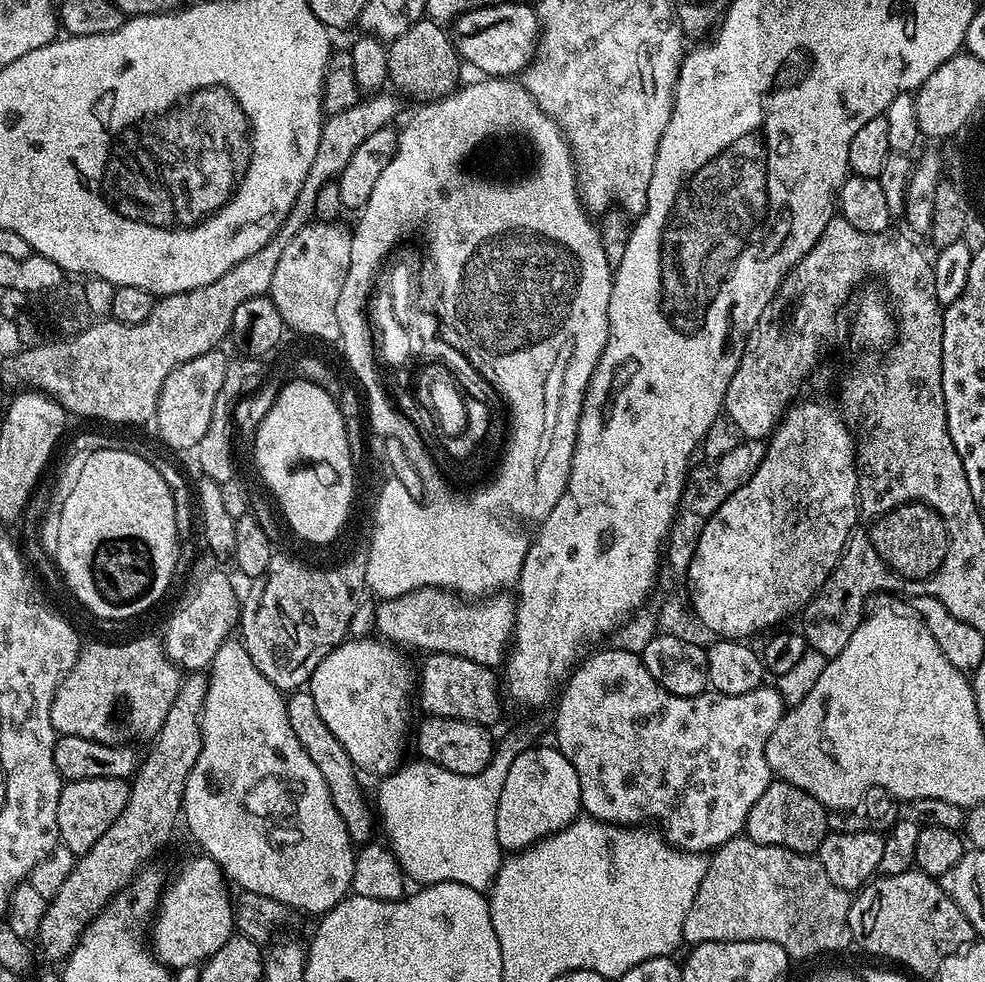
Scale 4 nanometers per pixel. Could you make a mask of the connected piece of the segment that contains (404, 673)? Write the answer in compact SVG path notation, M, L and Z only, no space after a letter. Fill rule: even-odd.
M375 638L376 640L352 640L345 639L344 643L332 649L330 654L326 654L326 658L322 658L322 662L318 662L318 666L314 670L311 680L308 681L307 691L312 693L314 698L314 706L318 706L318 714L322 714L322 722L326 722L326 726L330 726L330 734L334 734L334 738L338 738L338 742L342 742L342 746L346 750L346 754L350 754L352 763L356 765L361 773L373 772L376 778L383 778L390 775L400 767L404 756L404 735L409 735L410 724L408 728L408 691L414 688L414 668L408 665L408 660L403 651L395 644L389 644L383 638Z

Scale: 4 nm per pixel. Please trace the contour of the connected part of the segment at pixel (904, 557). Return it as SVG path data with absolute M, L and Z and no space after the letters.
M926 504L894 506L894 510L875 517L871 524L867 533L878 558L882 558L884 565L898 574L898 578L902 578L907 588L917 578L934 574L934 568L940 564L946 550L946 529L934 508Z

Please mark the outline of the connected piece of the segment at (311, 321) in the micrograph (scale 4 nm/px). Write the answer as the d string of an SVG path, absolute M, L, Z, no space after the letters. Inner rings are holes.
M313 222L290 238L286 250L282 250L282 258L278 258L270 289L274 306L278 306L278 314L284 319L285 329L292 331L293 328L304 336L317 336L320 340L339 341L336 307L350 266L351 245L352 232L340 224Z

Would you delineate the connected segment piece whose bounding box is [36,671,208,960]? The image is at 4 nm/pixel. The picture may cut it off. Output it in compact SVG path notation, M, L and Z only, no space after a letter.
M203 671L188 672L180 681L180 689L170 706L170 714L166 714L166 722L162 722L160 731L156 733L151 741L152 749L148 757L139 761L135 776L131 777L128 790L128 801L118 814L114 826L90 846L90 850L79 853L70 874L59 887L58 892L48 900L48 909L42 916L42 923L39 926L39 934L36 942L40 944L43 954L48 958L65 959L72 952L73 946L80 940L85 926L93 920L113 901L113 898L123 891L137 875L149 863L148 860L172 834L172 827L178 824L182 816L184 806L184 791L186 790L186 778L190 770L194 770L194 762L198 758L198 750L202 748L202 736L198 717L201 708L204 706L204 699L208 693L208 678Z

